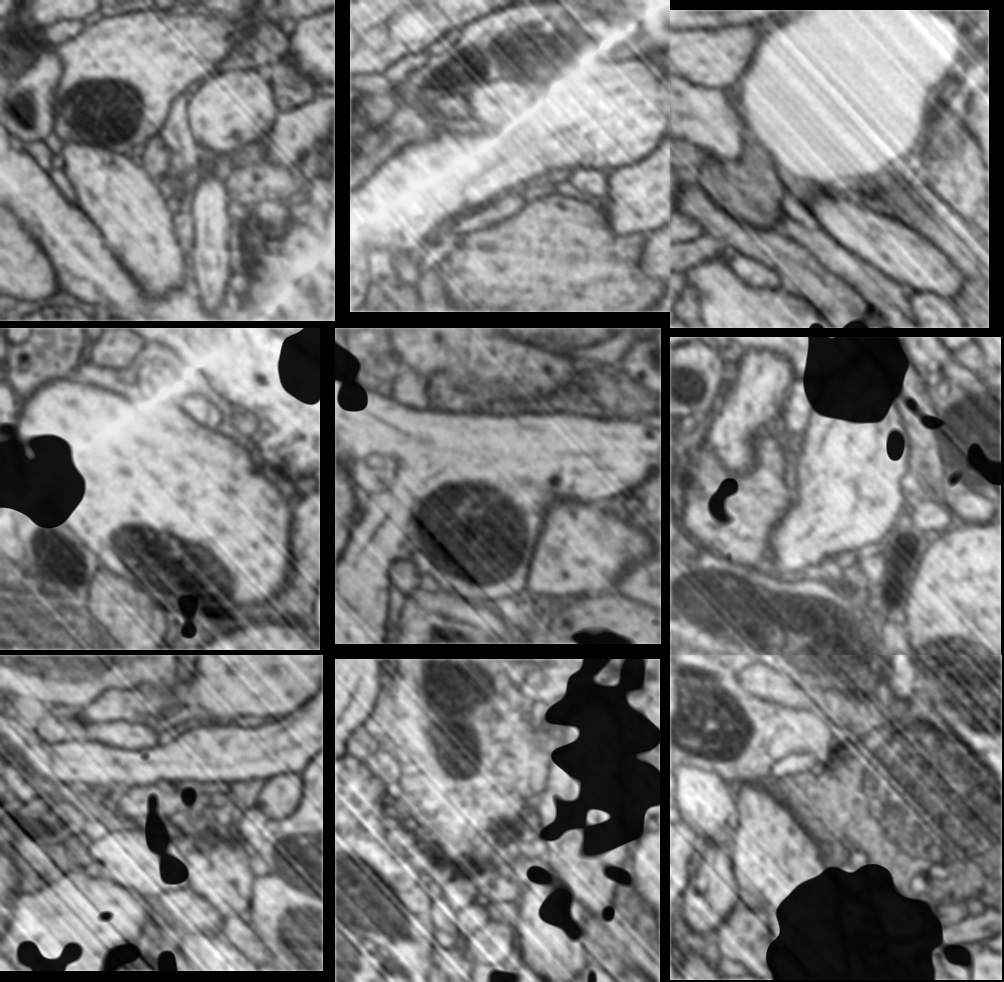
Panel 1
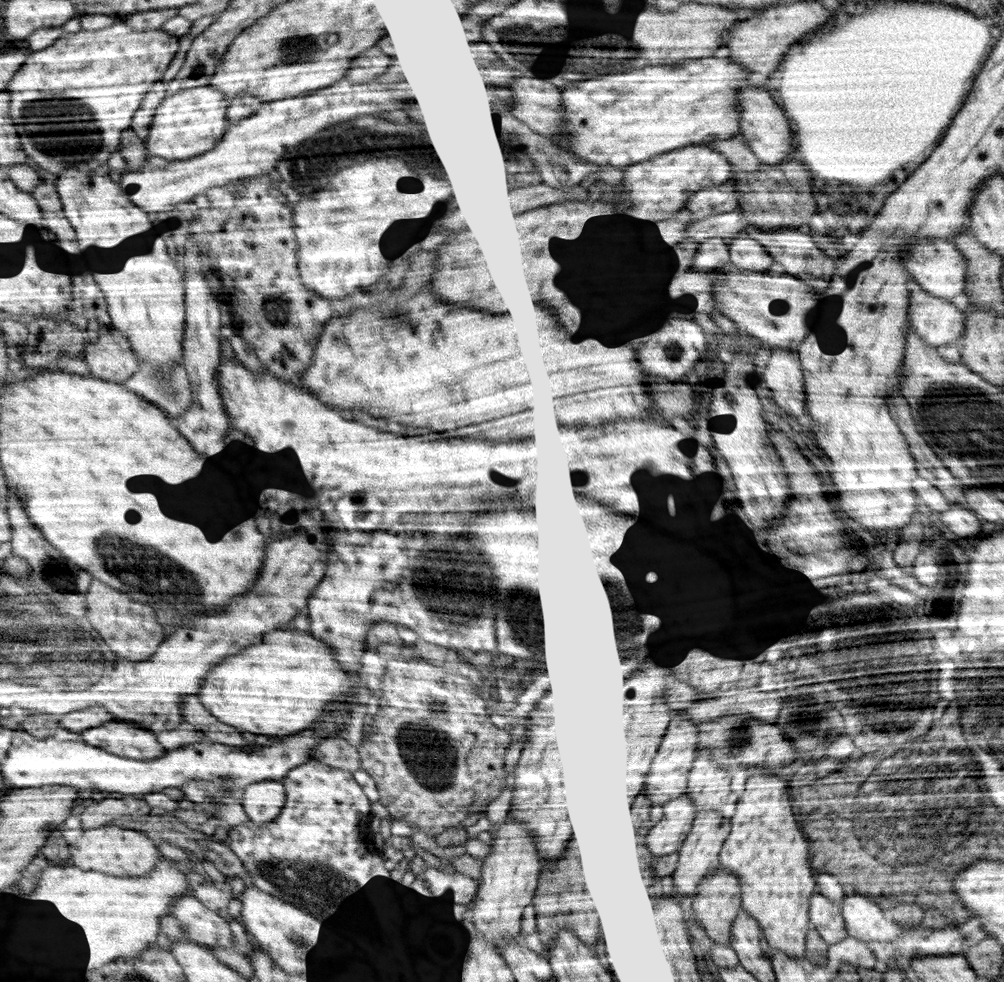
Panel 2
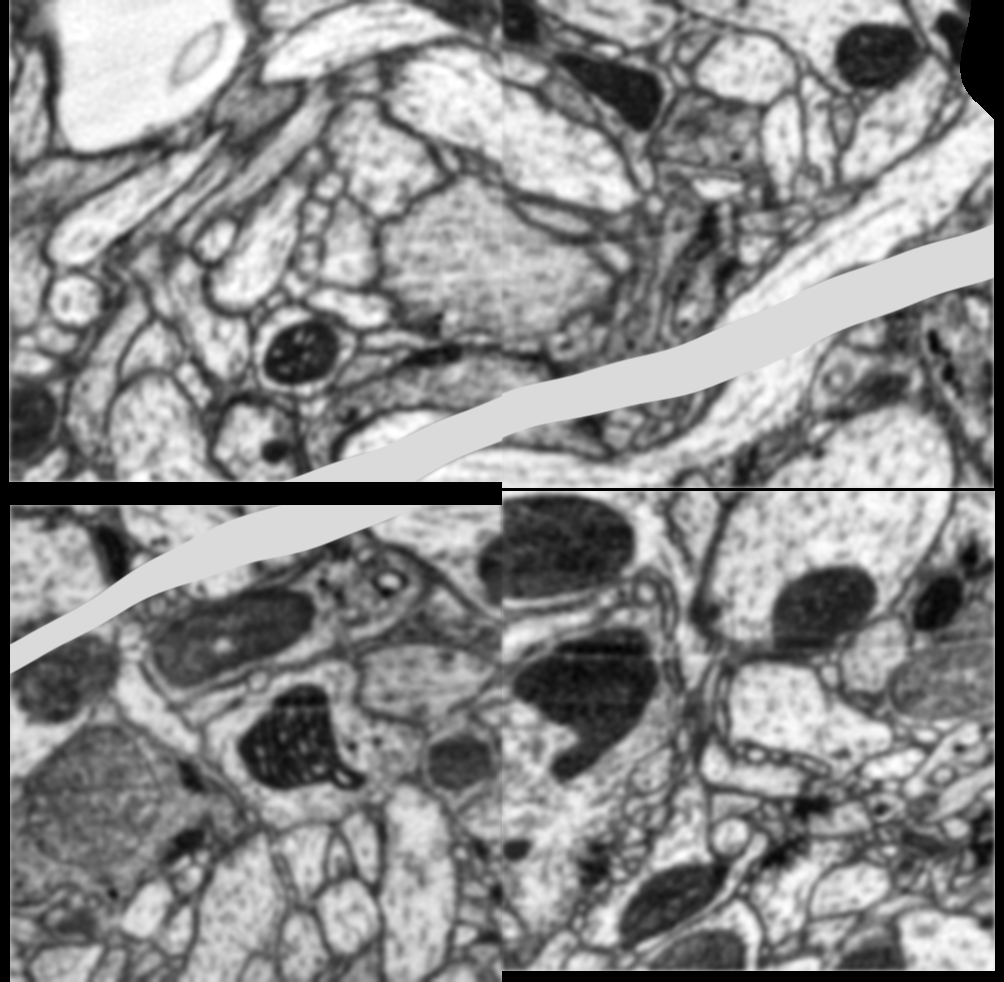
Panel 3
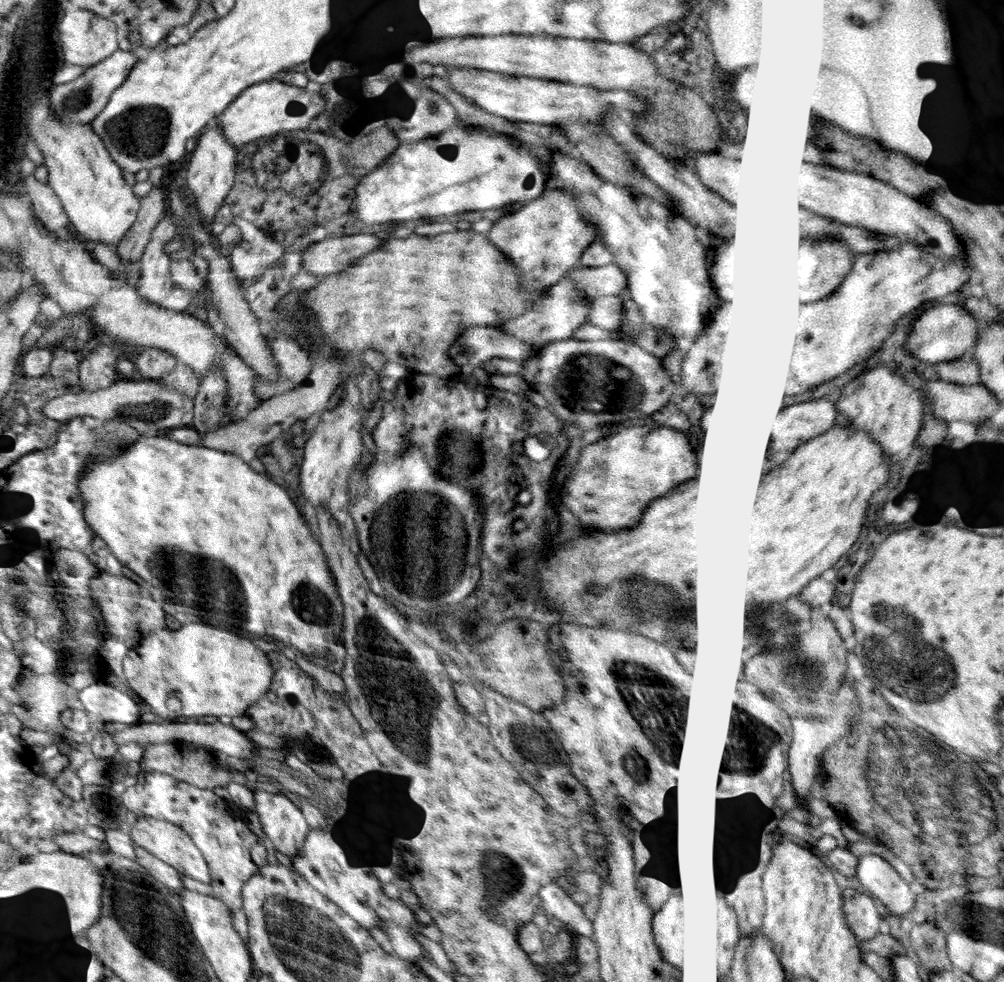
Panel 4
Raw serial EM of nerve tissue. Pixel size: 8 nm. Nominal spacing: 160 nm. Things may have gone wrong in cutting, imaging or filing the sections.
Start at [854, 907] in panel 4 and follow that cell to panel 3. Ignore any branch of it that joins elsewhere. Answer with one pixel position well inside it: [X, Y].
[180, 930]

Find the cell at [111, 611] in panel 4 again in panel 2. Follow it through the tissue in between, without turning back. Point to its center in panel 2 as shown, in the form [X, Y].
[129, 626]

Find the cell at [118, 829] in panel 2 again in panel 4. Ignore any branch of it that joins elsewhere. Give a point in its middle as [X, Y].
[169, 842]

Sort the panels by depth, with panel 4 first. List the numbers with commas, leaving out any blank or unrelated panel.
4, 3, 1, 2

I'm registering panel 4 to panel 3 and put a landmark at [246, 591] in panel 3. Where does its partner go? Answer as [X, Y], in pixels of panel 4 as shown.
[678, 567]

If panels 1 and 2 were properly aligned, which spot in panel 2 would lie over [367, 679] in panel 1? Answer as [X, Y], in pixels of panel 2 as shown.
[346, 694]

